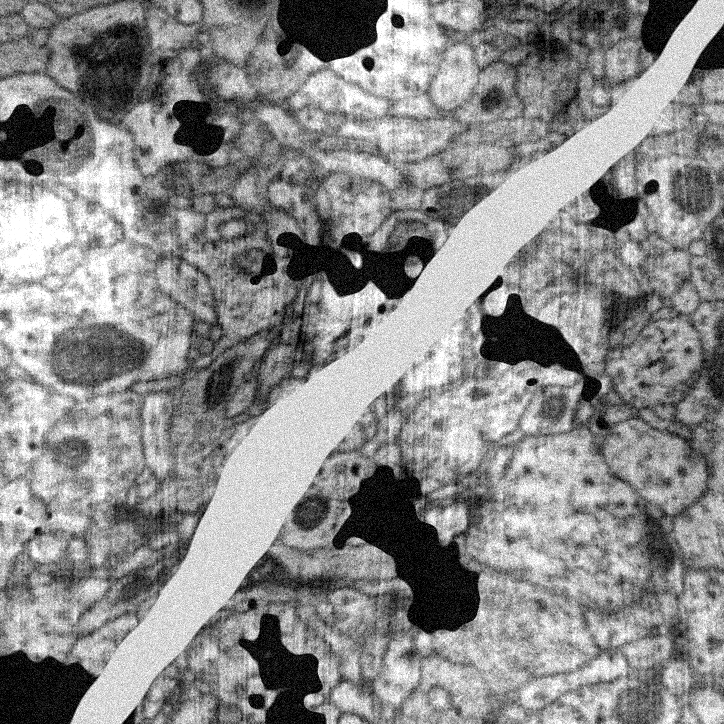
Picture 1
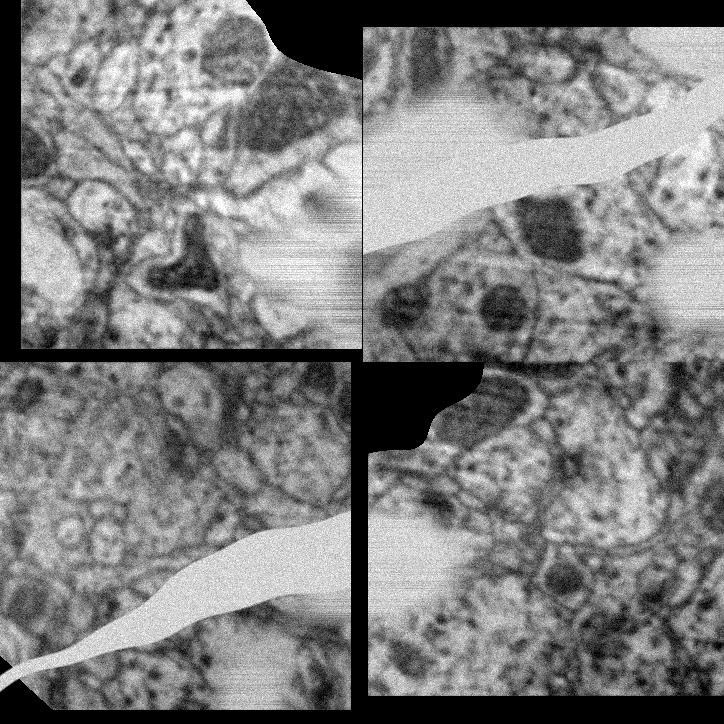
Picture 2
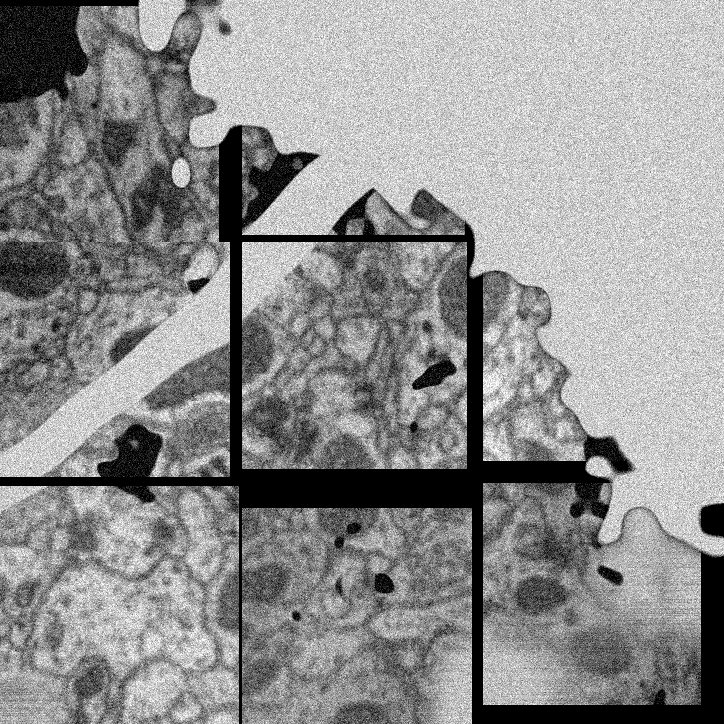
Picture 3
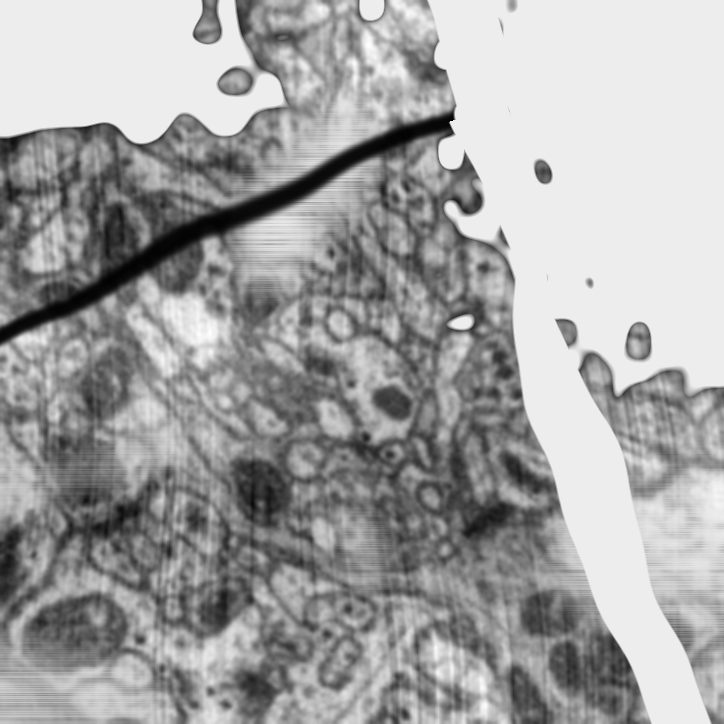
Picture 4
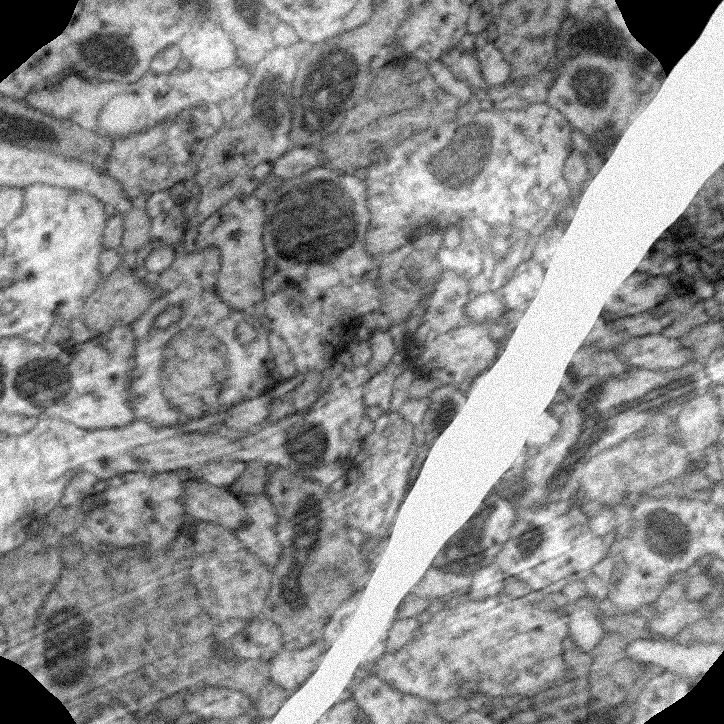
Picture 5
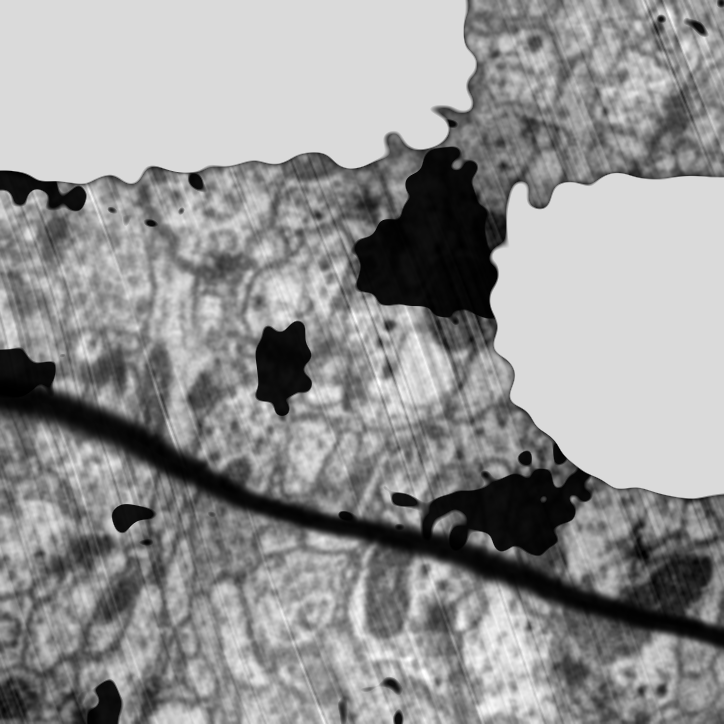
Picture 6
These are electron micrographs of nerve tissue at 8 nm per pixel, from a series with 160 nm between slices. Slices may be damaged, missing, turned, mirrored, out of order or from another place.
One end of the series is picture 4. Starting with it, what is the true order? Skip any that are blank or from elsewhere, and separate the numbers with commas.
4, 3, 5, 6, 1, 2

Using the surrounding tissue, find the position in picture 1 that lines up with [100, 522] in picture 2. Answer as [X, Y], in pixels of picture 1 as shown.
[419, 674]

